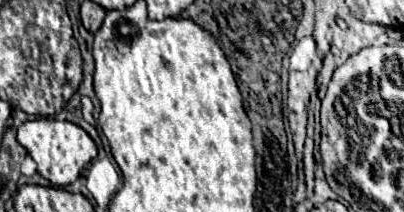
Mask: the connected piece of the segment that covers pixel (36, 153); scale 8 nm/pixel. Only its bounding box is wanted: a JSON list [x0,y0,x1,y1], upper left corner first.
[18,117,98,187]

